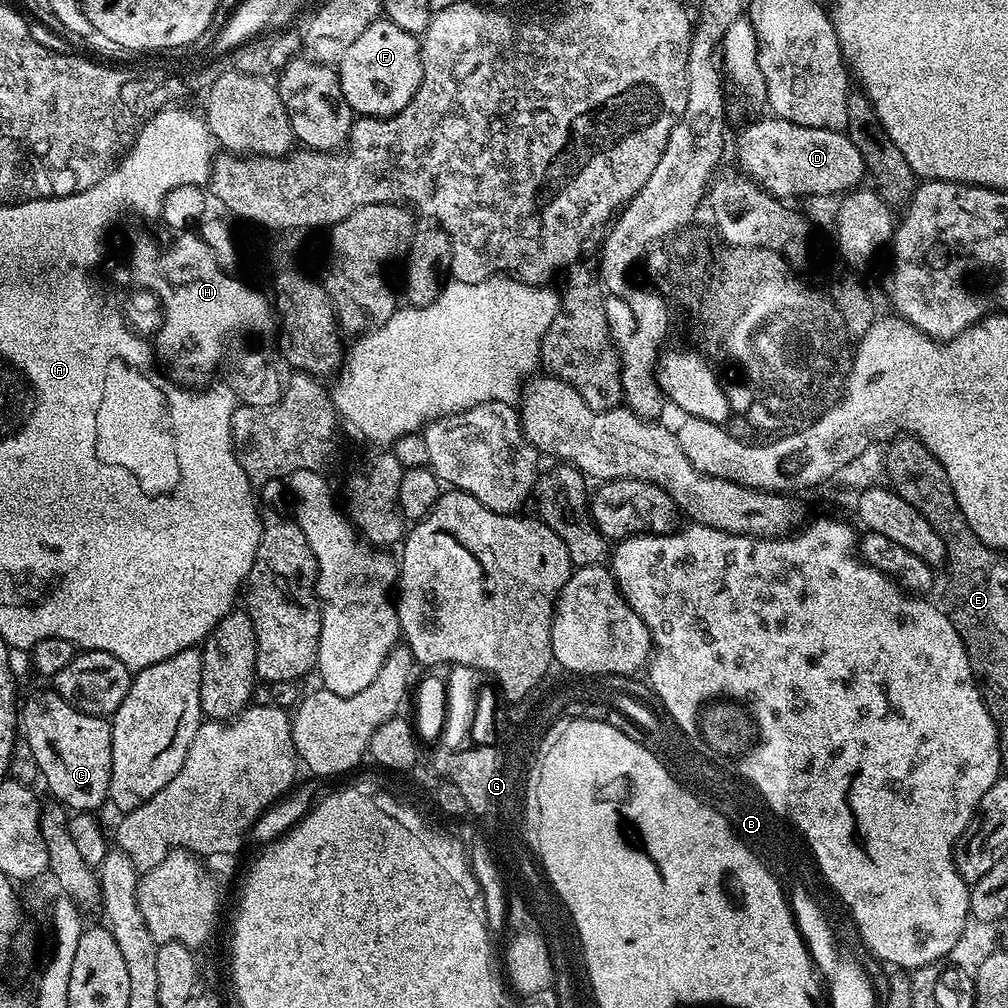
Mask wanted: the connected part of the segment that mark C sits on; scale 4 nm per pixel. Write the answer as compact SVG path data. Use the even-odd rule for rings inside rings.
M54 690L36 692L28 701L23 701L18 712L18 720L22 725L22 740L28 743L28 752L36 763L38 771L44 775L48 788L55 799L73 813L91 812L106 804L108 788L112 777L112 725L103 716L91 716L70 706Z

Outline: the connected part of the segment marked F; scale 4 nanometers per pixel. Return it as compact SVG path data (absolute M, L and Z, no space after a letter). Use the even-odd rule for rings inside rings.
M379 18L366 26L366 30L346 46L338 61L342 94L353 113L360 116L398 114L414 98L423 73L420 40L387 18Z

